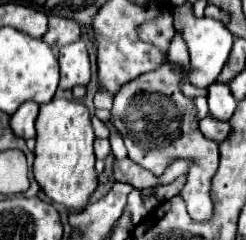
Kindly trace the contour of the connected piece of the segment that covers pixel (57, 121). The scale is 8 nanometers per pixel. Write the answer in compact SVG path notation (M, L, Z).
M52 100L48 104L40 106L40 114L36 118L36 160L32 166L36 182L40 182L42 192L56 204L64 206L70 212L80 212L88 206L88 200L92 192L98 188L98 174L94 170L94 130L90 122L90 112L82 102L76 100Z

